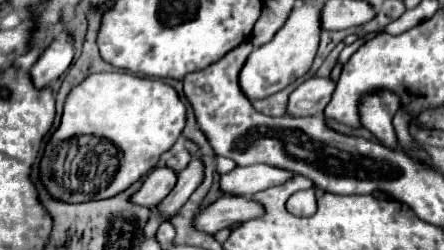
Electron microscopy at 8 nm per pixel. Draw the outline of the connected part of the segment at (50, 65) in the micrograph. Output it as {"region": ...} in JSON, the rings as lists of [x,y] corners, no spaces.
{"region":[[[65,34],[63,40],[53,40],[41,56],[31,66],[31,78],[37,88],[47,86],[49,82],[57,80],[71,64],[73,60],[73,38],[71,34]]]}

